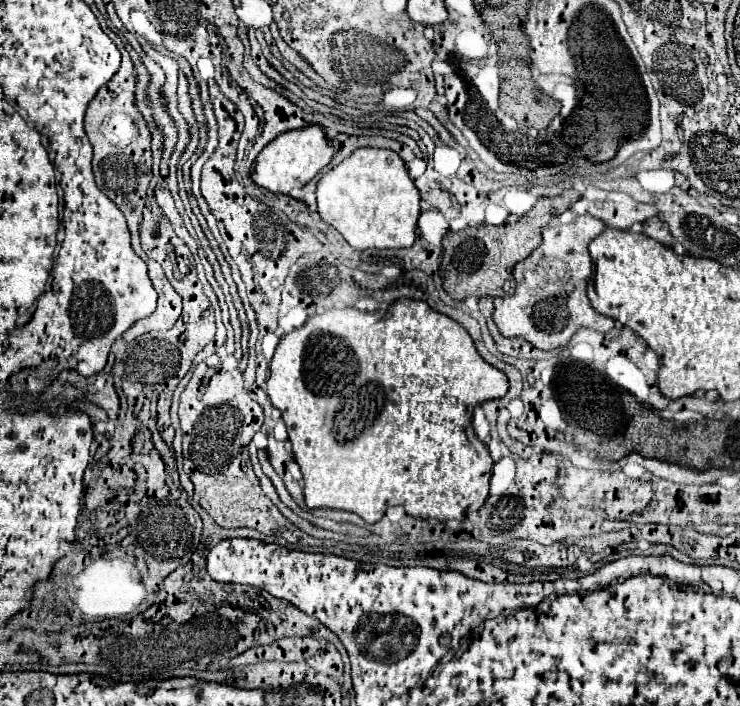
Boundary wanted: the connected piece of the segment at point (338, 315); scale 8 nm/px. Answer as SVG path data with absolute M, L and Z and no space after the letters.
M400 298L392 302L384 312L362 312L356 308L332 308L322 314L312 316L306 320L300 328L286 334L280 344L276 346L276 352L270 362L270 380L268 380L268 396L272 404L282 412L282 420L288 426L292 452L296 462L302 468L304 474L304 496L308 508L338 508L356 512L366 522L378 522L388 506L404 506L406 514L414 518L436 518L440 522L446 520L464 520L470 512L476 512L484 500L488 498L488 486L490 486L490 474L492 474L492 456L484 442L480 442L472 428L472 412L476 404L482 404L490 398L502 398L508 390L508 378L498 368L492 368L472 344L472 338L464 328L450 320L448 316L432 310L422 300L412 298Z

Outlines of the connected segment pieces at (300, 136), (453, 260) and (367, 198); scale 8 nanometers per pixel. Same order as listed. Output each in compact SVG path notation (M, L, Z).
M306 126L298 130L288 130L280 136L276 136L272 142L268 142L262 152L256 156L256 162L252 166L252 180L270 190L280 194L290 194L294 188L300 188L308 184L318 172L322 172L334 156L334 148L330 140L324 134L322 126Z
M536 206L528 214L516 218L512 216L508 222L500 226L478 226L478 228L464 228L458 232L448 232L442 238L442 264L440 276L444 290L454 300L466 300L468 296L508 296L508 280L512 278L510 266L516 266L524 258L532 254L532 250L542 242L542 228L548 224L550 218L544 218L544 206Z
M358 148L344 162L322 174L316 198L322 220L332 224L356 250L406 248L416 240L420 192L410 180L406 164L392 150Z

